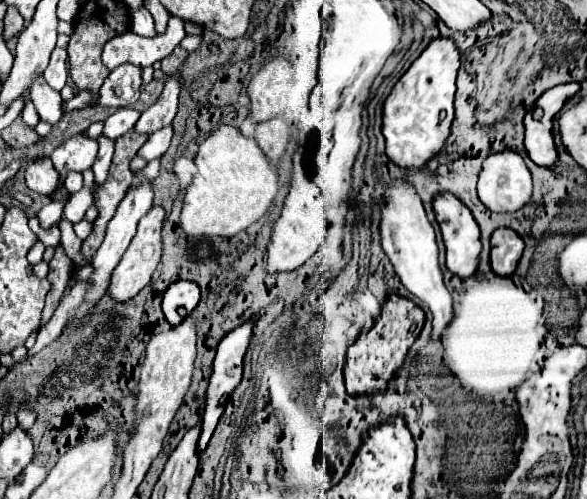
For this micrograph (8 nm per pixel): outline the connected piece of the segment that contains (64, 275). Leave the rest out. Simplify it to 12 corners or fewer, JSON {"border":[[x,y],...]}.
{"border":[[57,247],[49,263],[49,283],[41,325],[47,325],[61,303],[71,259]]}

